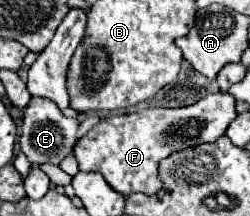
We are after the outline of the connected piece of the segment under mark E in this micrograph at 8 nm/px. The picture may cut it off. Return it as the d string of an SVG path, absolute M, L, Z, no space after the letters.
M32 98L24 112L20 150L26 154L26 158L34 166L40 166L44 162L60 164L60 160L72 150L72 146L76 142L76 130L78 130L78 122L74 118L62 116L62 112L54 106L54 102L46 100L46 98Z

